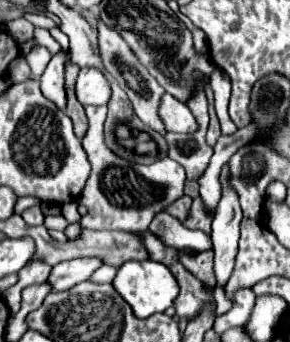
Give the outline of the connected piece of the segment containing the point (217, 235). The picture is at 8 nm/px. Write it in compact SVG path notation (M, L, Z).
M228 166L222 168L220 182L222 182L222 200L220 200L214 220L212 220L210 238L212 238L212 250L214 250L216 286L224 288L232 274L234 258L238 252L242 210L240 210L236 192L228 184Z

